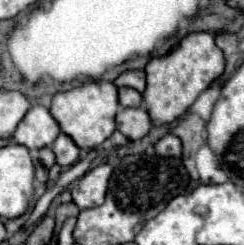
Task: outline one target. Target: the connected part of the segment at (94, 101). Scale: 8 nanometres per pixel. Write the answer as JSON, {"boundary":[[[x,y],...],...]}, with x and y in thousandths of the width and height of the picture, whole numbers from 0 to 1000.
{"boundary":[[[357,335],[324,359],[242,376],[217,392],[209,473],[234,490],[258,547],[275,547],[316,604],[398,604],[471,539],[471,465],[480,465],[480,351],[463,335]]]}

